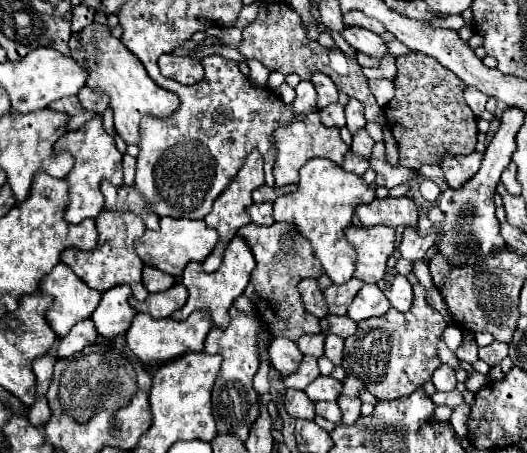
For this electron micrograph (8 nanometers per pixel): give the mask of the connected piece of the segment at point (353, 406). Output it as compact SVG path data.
M339 395L337 403L339 403L341 413L343 413L343 423L353 425L353 423L359 419L359 415L361 415L361 399L359 399L359 397L349 399L349 397L345 397L345 395Z

